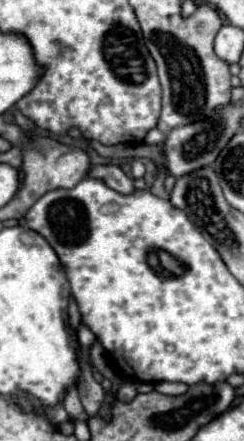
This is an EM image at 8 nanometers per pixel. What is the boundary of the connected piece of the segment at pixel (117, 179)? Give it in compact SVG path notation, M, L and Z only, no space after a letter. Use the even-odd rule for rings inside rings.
M94 165L94 167L90 167L88 177L102 179L108 187L112 187L118 193L134 191L134 181L118 165Z

